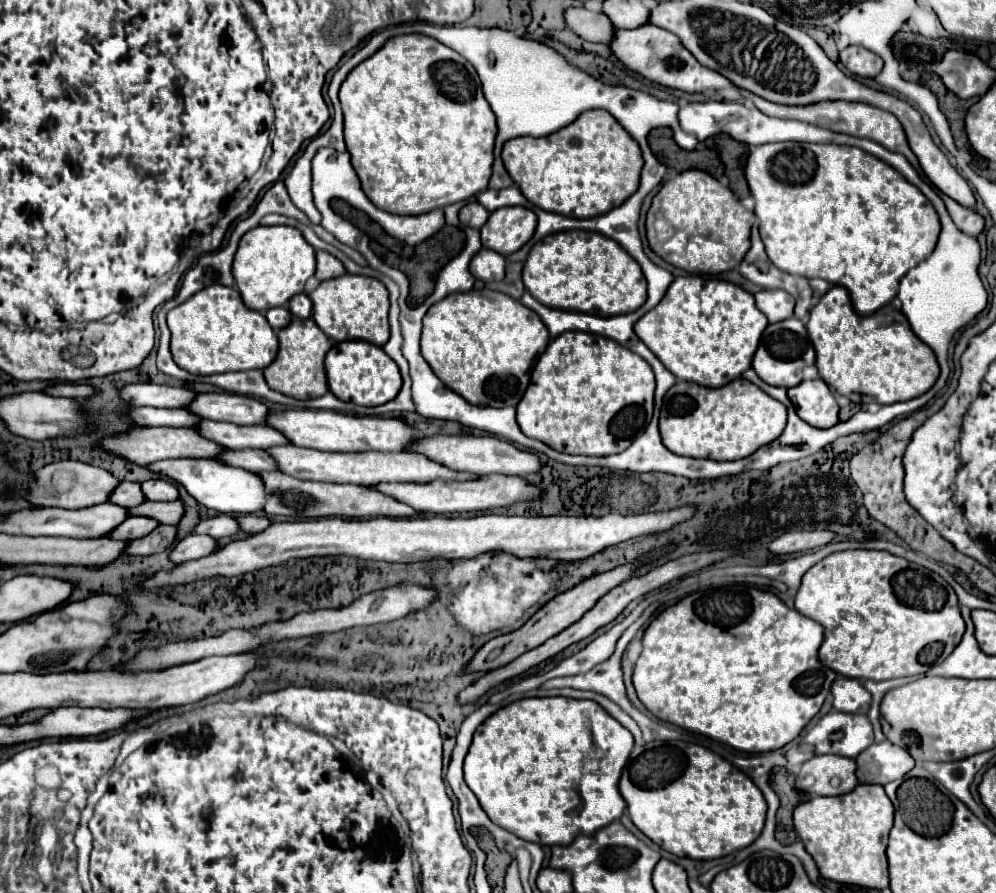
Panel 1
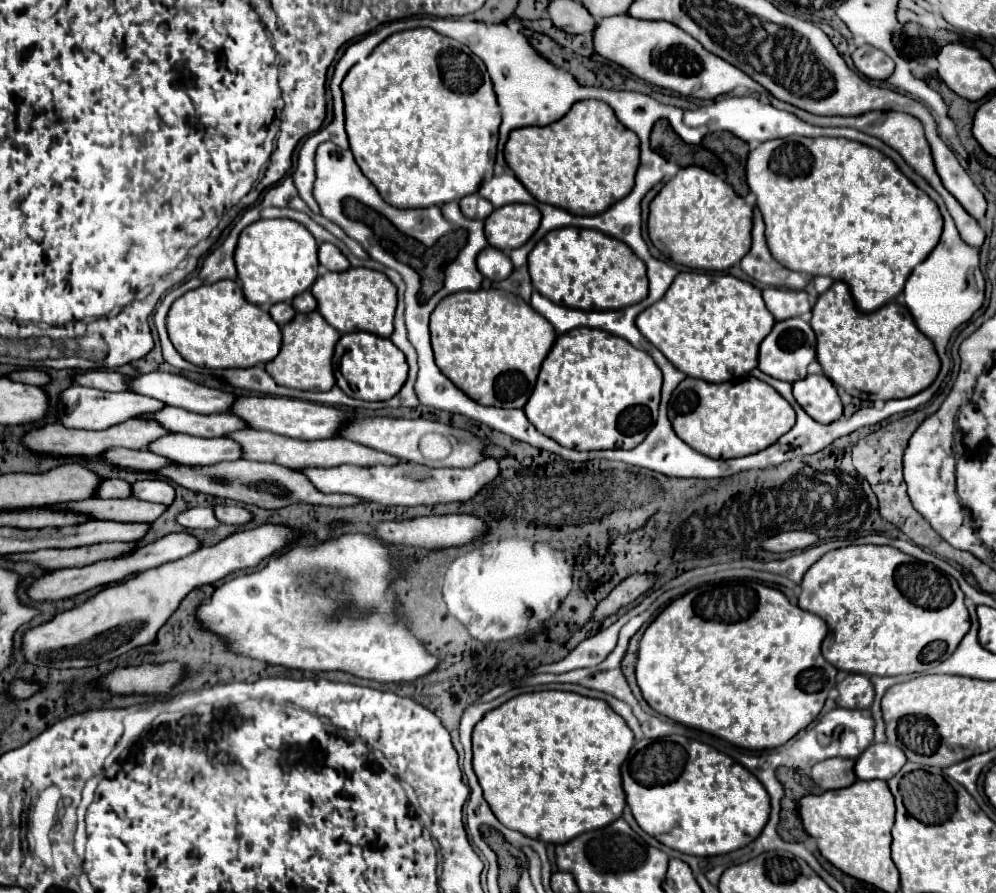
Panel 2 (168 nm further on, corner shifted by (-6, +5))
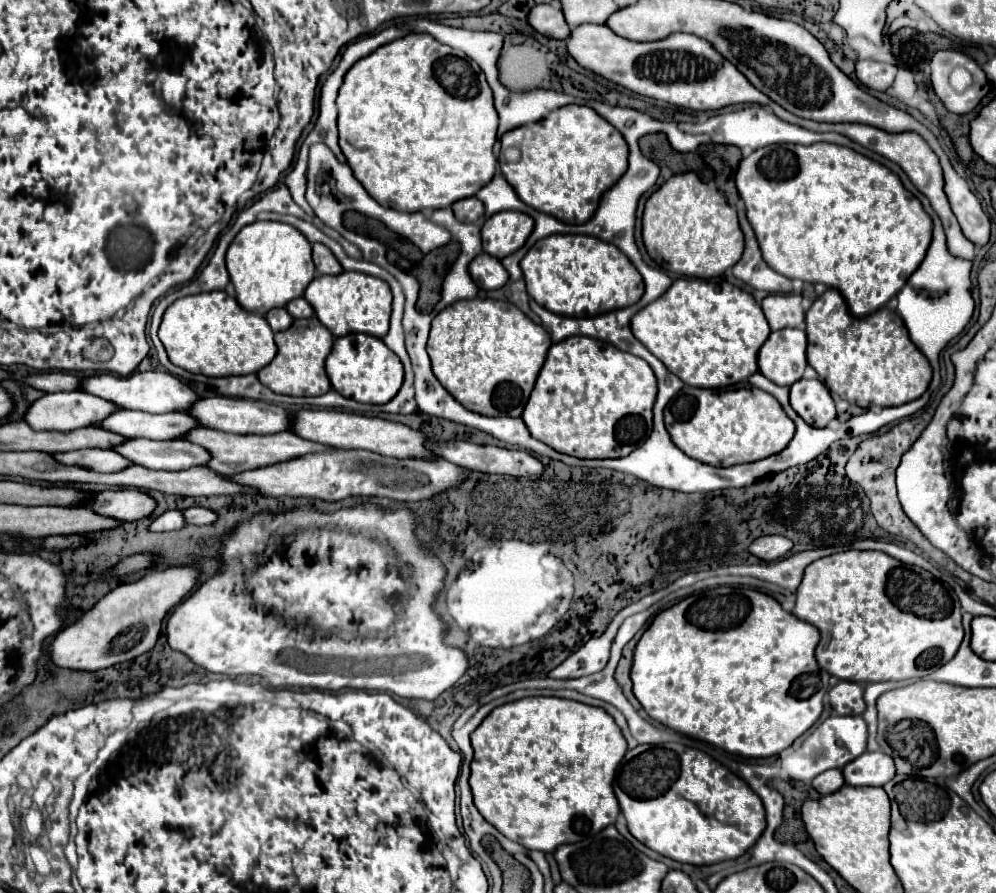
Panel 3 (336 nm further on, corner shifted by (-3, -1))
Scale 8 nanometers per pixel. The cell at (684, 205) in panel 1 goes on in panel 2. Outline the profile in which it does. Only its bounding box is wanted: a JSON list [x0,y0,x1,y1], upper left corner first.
[648,168,752,270]

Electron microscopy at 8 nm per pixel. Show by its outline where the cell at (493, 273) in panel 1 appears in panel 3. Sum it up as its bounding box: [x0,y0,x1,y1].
[469,252,509,290]

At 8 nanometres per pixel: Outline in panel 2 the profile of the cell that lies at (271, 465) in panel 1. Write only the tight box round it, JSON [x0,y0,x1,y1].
[148,434,242,466]

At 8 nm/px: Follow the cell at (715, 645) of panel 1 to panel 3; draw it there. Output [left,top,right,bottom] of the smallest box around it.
[631,586,829,758]

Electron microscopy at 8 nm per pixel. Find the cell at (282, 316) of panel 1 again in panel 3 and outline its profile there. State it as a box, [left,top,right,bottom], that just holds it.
[265,308,293,332]

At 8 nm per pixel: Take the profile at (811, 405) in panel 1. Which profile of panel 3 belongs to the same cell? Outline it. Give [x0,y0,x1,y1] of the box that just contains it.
[791,380,835,428]

